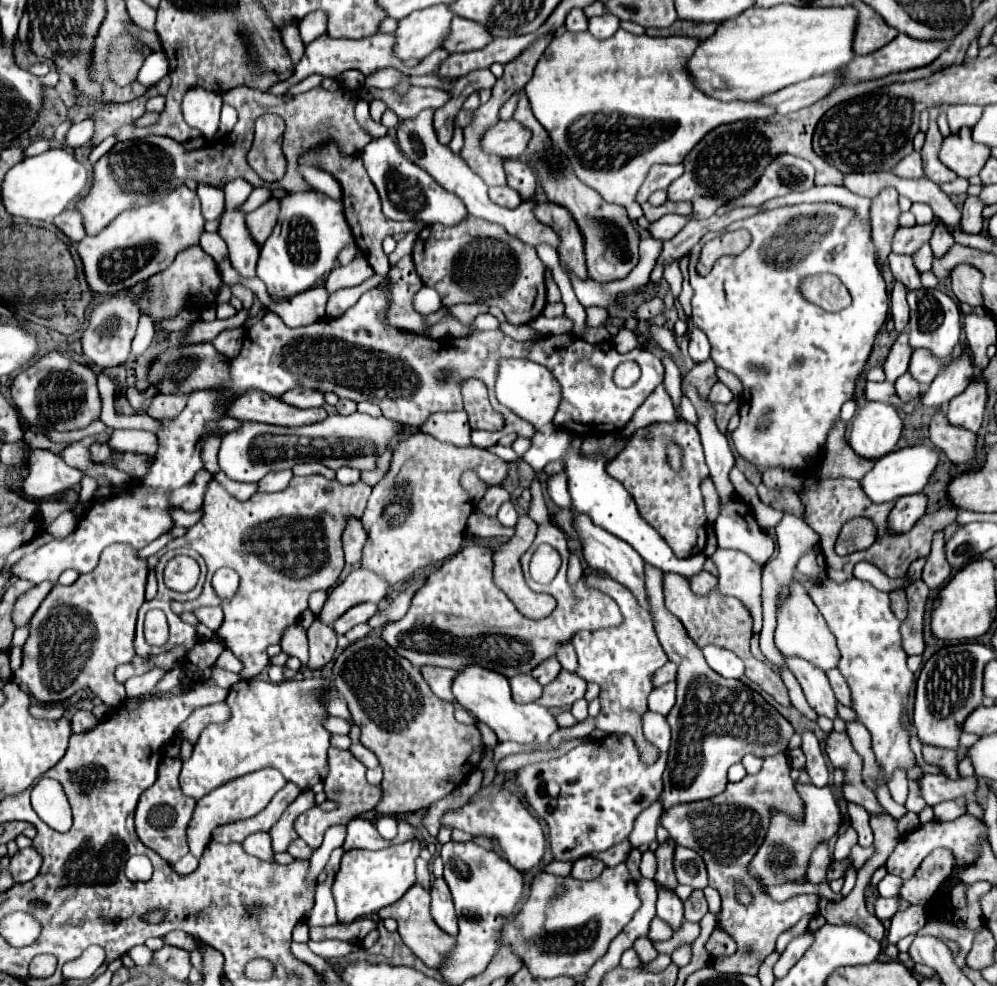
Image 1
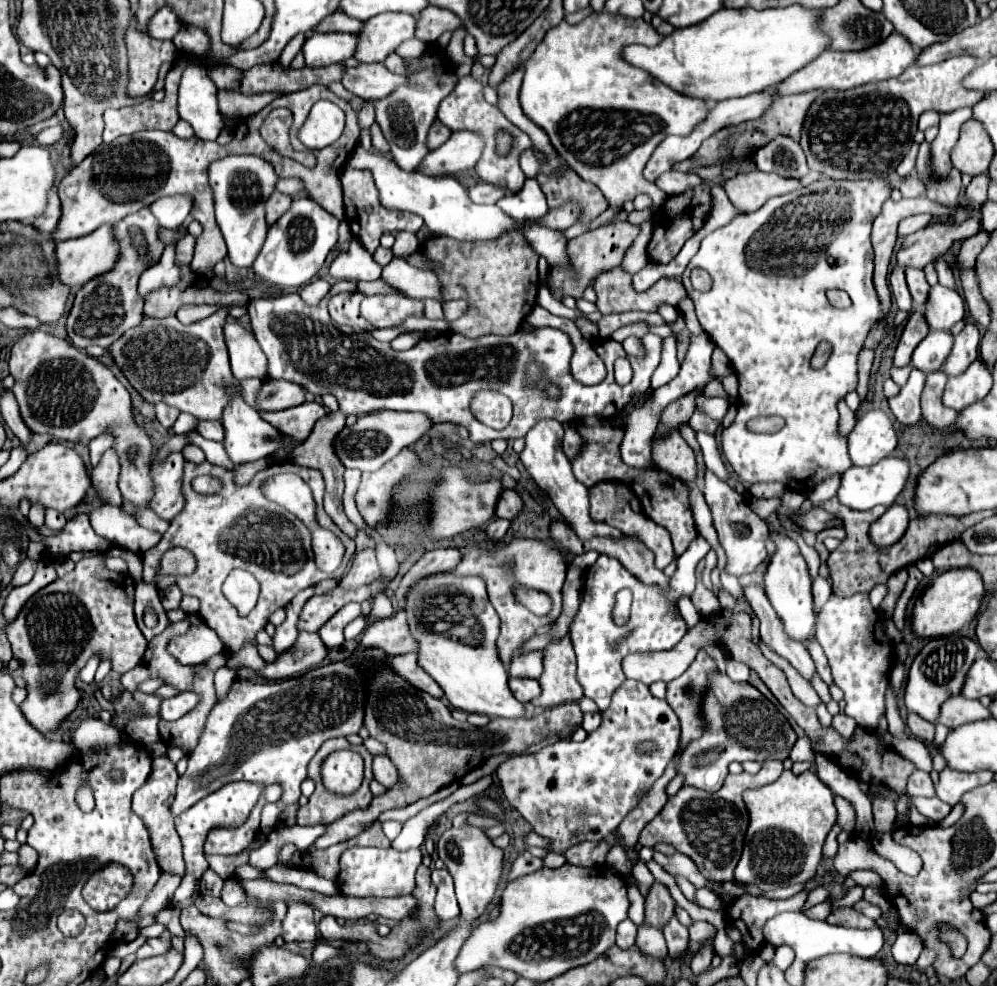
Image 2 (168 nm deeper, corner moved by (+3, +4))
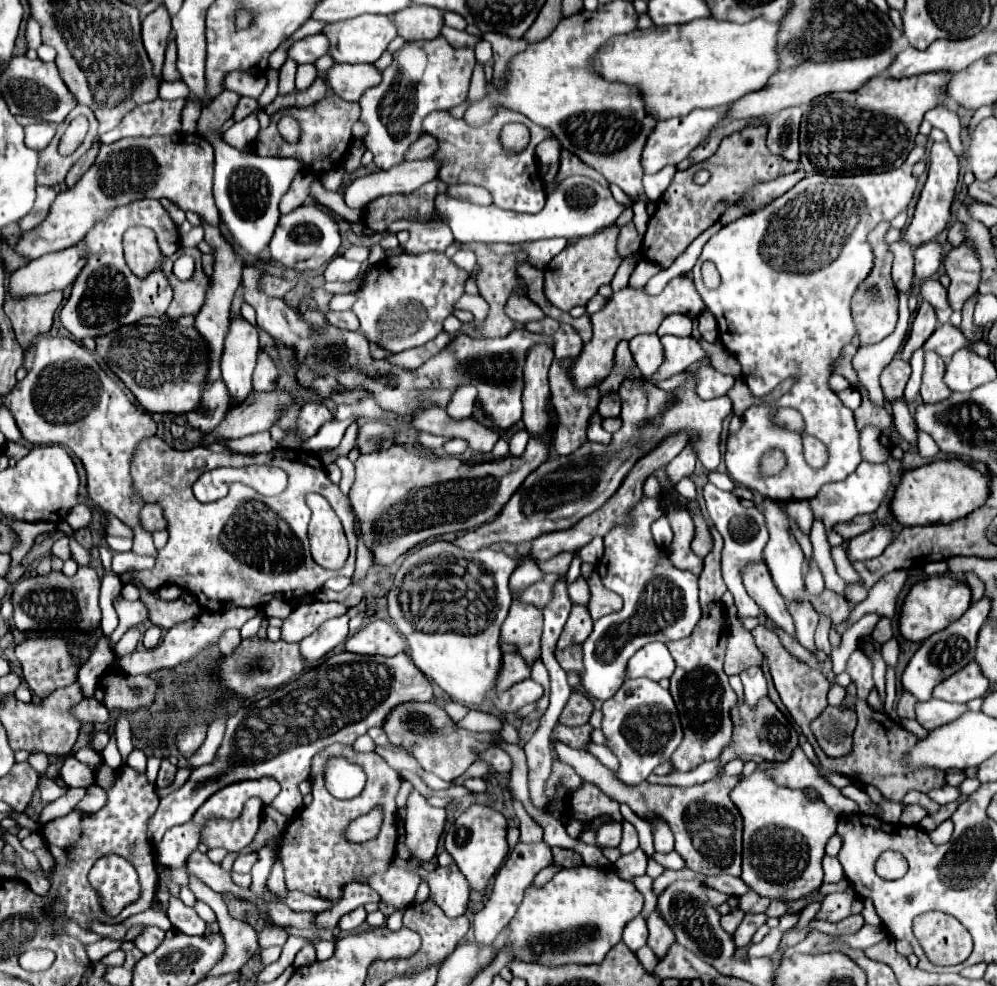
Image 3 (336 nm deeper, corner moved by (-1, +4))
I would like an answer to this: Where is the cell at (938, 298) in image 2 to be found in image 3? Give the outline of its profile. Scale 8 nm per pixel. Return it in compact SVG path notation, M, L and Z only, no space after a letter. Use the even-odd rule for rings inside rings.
M961 243L959 247L949 249L945 255L945 273L951 279L949 285L949 303L955 311L961 311L965 301L973 297L979 289L981 281L981 265L977 259L977 253L973 251L971 245Z

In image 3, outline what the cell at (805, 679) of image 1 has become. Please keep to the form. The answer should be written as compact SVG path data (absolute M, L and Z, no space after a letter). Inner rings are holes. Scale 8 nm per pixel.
M759 561L759 565L749 565L747 569L743 569L743 585L751 599L761 607L763 613L767 613L769 619L773 619L789 635L795 635L793 619L787 611L787 605L783 597L779 597L779 591L775 589L769 569L763 561Z

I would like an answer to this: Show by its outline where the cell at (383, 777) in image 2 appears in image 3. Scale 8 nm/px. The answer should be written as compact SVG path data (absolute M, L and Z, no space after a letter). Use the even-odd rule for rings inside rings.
M415 789L407 799L407 819L405 819L405 847L411 859L427 863L435 857L437 841L443 833L447 813L445 809L431 807L425 797Z

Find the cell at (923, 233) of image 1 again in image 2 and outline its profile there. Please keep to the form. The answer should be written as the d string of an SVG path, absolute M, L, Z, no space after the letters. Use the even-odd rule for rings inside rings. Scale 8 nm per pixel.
M975 217L963 223L931 221L917 233L899 237L901 247L897 249L897 263L923 269L927 263L933 263L937 257L945 255L955 241L969 239L977 233L979 233L979 221Z

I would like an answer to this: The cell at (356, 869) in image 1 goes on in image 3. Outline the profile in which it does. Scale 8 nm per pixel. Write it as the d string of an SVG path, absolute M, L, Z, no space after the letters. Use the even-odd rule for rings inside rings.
M393 863L383 875L373 875L369 881L371 889L375 889L381 895L381 901L393 905L395 909L413 903L419 883L421 879L415 873L395 867Z

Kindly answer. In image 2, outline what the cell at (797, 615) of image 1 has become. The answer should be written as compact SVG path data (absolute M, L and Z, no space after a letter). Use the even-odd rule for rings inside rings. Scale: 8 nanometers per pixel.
M771 533L777 553L773 555L767 573L765 573L765 593L777 613L777 617L783 621L783 629L787 637L811 643L815 639L815 611L813 611L813 595L811 595L811 577L805 565L805 559L799 553L799 547L795 541L791 541L787 535Z

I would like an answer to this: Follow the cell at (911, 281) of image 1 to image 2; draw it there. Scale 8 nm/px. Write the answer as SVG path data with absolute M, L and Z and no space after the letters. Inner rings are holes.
M905 267L905 277L907 277L907 285L909 285L913 301L923 305L927 299L927 291L929 291L929 283L925 281L925 273L915 267Z

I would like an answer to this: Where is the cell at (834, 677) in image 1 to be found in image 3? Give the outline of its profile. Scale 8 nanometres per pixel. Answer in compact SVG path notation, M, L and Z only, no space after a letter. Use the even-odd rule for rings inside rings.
M803 599L799 601L799 605L789 605L787 607L793 621L795 621L795 633L797 633L797 639L803 647L807 647L809 651L815 651L815 643L813 643L813 633L815 633L815 627L817 627L817 621L819 621L819 615L817 611L813 609L813 605Z

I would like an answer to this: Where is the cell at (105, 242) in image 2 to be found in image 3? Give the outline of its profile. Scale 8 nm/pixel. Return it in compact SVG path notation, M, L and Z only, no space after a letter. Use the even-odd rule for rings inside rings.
M81 243L33 259L9 275L7 293L17 299L29 295L43 295L55 289L65 289L75 281L75 277L85 265L85 259L87 251Z

